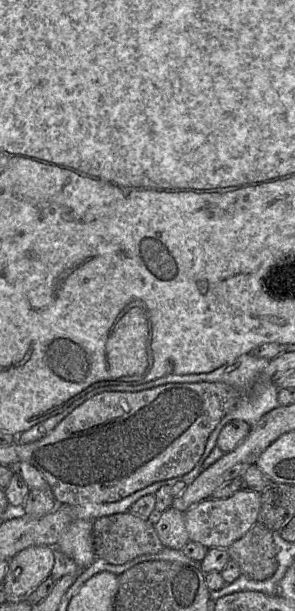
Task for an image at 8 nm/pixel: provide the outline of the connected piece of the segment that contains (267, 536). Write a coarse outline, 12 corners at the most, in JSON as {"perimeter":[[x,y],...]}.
{"perimeter":[[260,523],[227,551],[249,579],[277,569],[273,531]]}

